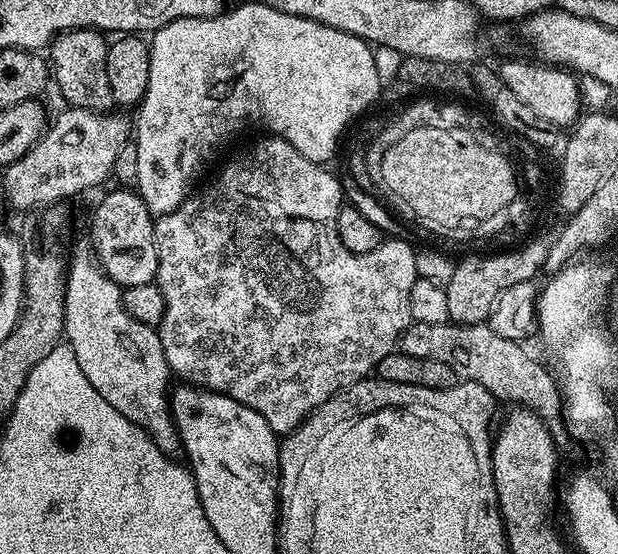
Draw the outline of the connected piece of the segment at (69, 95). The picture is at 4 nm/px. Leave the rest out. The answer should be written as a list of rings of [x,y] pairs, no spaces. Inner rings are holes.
[[[81,27],[77,31],[64,31],[47,48],[51,64],[51,79],[69,107],[82,107],[88,111],[109,113],[114,110],[111,84],[107,81],[107,53],[109,43],[102,32]]]

